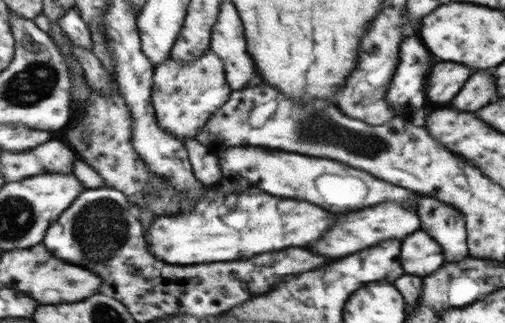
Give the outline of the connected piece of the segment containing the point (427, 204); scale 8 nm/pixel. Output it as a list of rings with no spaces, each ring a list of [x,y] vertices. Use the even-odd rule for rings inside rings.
[[[422,196],[422,204],[418,204],[416,212],[422,216],[422,230],[440,244],[446,262],[458,262],[468,254],[465,217],[461,212],[428,196]]]

